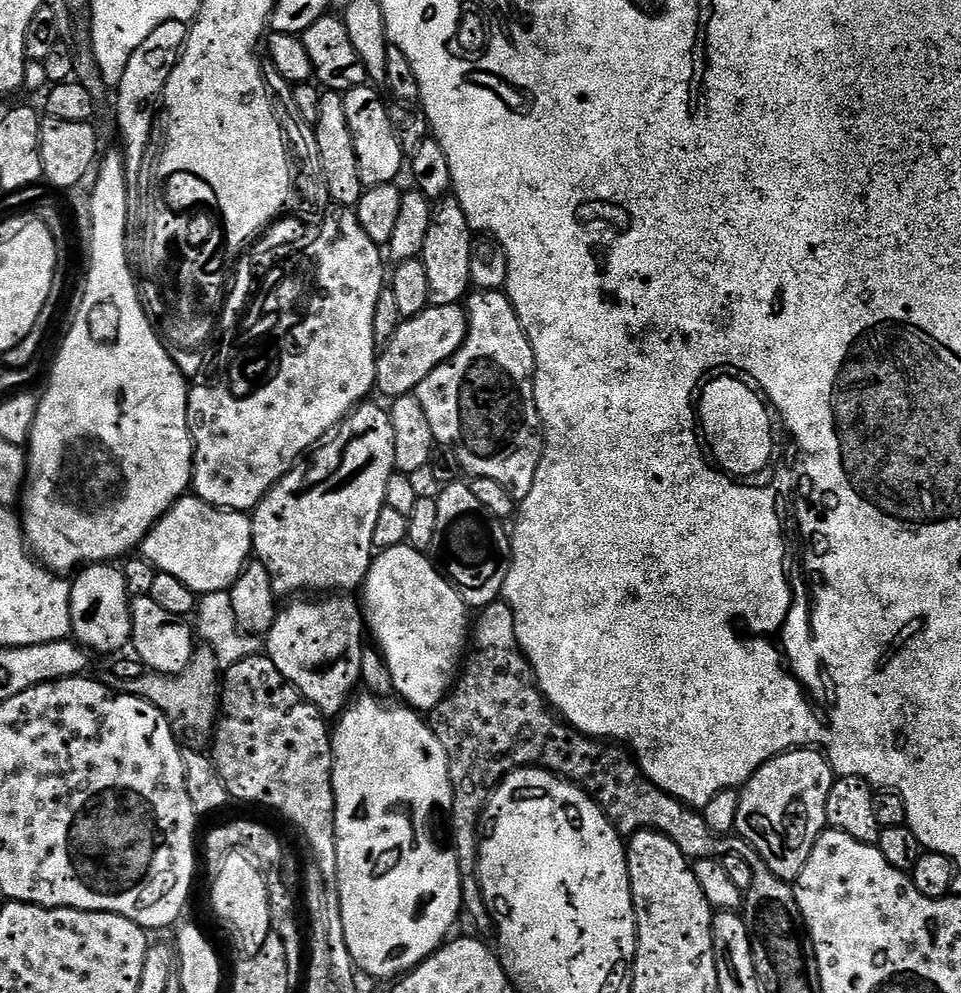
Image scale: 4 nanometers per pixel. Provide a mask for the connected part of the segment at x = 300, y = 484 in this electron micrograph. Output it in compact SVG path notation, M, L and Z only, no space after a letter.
M372 403L353 408L335 435L311 449L307 458L293 464L251 513L252 550L255 559L266 566L277 597L352 594L368 576L377 551L374 526L386 506L386 486L390 486L390 478L396 472L392 417L387 407L379 408Z

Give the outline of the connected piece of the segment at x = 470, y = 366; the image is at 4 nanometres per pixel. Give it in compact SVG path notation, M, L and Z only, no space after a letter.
M473 291L471 295L467 297L466 309L469 330L464 344L448 361L442 365L438 365L437 368L433 370L433 372L415 388L414 394L422 402L422 410L426 410L426 419L430 421L430 430L434 430L434 438L436 439L437 445L454 450L454 454L458 454L458 462L462 462L465 473L471 474L473 477L481 476L482 478L494 478L494 482L502 482L502 486L506 486L513 496L523 498L526 494L530 494L530 490L534 486L534 474L538 474L540 455L544 453L544 434L540 422L540 415L538 414L538 406L534 398L534 382L532 381L536 376L534 350L530 346L530 342L522 330L522 322L518 318L514 306L503 291Z

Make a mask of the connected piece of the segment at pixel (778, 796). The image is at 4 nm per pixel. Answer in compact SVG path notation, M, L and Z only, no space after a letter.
M813 747L793 748L773 760L767 760L743 785L735 831L740 832L746 843L752 844L753 850L764 859L765 866L780 879L777 881L795 882L798 874L802 874L802 866L806 866L806 858L810 858L810 850L814 850L814 842L828 828L826 798L832 789L833 779L832 765L823 751Z

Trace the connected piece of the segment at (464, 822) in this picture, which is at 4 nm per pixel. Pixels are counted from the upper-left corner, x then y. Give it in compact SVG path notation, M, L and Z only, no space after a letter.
M497 602L495 604L488 604L479 613L480 616L475 617L474 631L470 636L470 647L466 652L466 659L462 664L462 671L447 698L445 698L438 707L432 709L430 713L430 727L436 732L438 742L442 742L442 750L446 750L446 758L450 762L450 778L452 779L452 810L450 813L450 839L453 848L456 849L456 857L460 863L460 887L463 890L463 902L465 913L469 914L471 920L474 922L477 932L481 937L491 937L495 931L495 924L492 921L492 914L485 904L484 893L480 891L480 881L478 879L478 861L480 858L480 849L478 847L478 829L482 824L482 817L484 815L484 807L488 804L488 799L491 798L492 792L498 787L503 780L509 776L510 773L516 771L517 768L546 768L550 772L556 773L557 776L577 784L579 788L584 789L597 804L603 808L604 812L608 815L608 821L616 828L621 837L631 838L636 832L661 832L663 836L669 836L670 839L676 843L682 850L682 854L688 857L689 861L695 862L698 860L716 860L716 840L718 840L717 833L710 830L710 826L706 826L703 815L697 809L686 806L683 800L676 799L675 795L670 792L663 792L657 784L653 782L649 776L644 774L640 769L640 765L636 763L635 759L619 743L605 742L600 738L593 738L584 736L582 733L577 732L571 724L565 722L553 709L550 707L544 695L541 694L539 686L536 685L536 675L532 673L532 667L529 666L527 658L524 656L524 651L520 649L520 643L516 637L516 616L512 613L512 607L507 602Z

